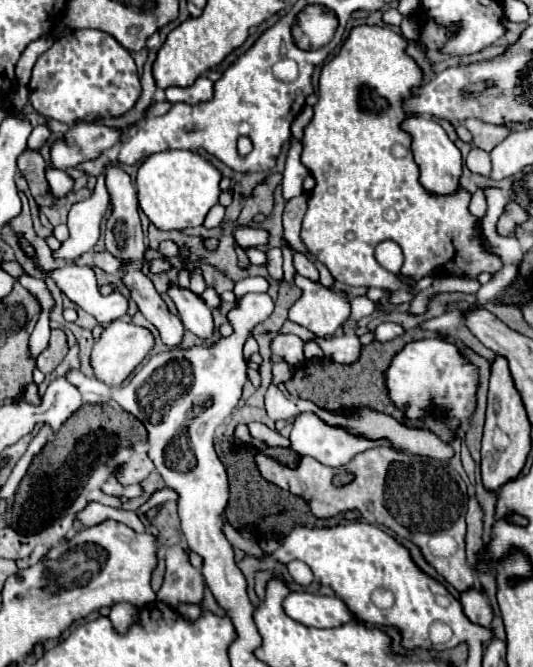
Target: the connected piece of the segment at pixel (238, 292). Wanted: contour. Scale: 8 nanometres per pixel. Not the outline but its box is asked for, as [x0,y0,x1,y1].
[233,277,269,301]

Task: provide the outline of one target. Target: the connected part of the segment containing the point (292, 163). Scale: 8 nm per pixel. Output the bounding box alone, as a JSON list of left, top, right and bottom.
[283,141,309,201]

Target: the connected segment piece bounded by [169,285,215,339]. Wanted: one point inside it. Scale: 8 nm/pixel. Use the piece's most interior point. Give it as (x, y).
(196, 316)

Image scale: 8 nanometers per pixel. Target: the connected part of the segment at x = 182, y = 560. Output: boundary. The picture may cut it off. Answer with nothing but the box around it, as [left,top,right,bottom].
[157,543,203,607]

